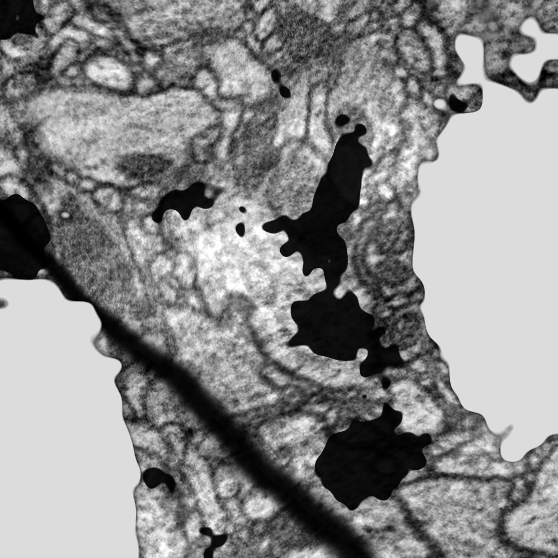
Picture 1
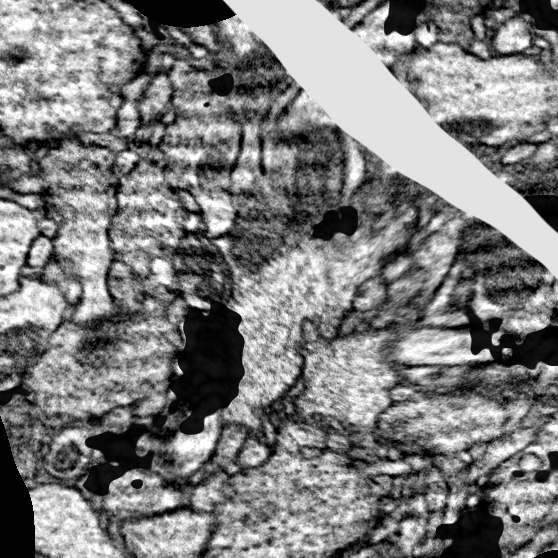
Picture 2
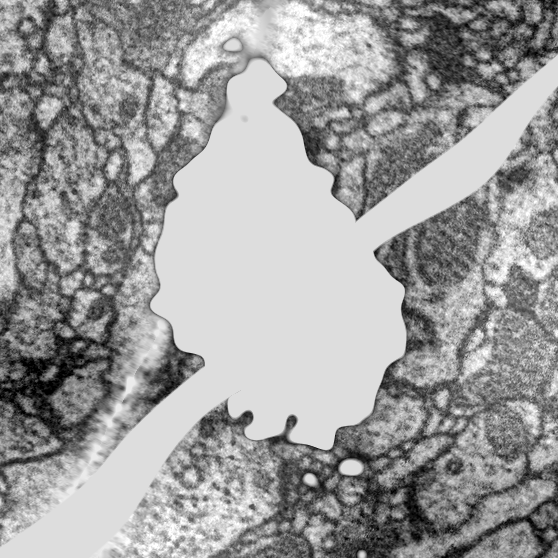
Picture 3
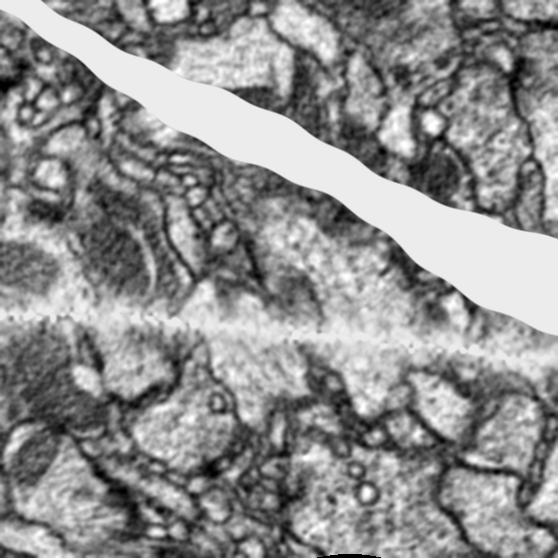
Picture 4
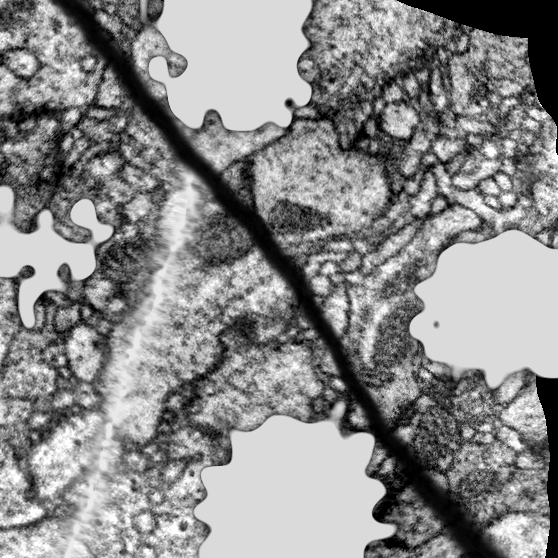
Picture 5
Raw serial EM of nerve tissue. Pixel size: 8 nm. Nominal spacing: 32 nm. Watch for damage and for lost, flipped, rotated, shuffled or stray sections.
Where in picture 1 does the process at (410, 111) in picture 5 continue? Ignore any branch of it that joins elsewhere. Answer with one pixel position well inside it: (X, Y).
(110, 74)

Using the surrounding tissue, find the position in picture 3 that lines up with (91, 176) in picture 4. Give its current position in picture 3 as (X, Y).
(433, 121)

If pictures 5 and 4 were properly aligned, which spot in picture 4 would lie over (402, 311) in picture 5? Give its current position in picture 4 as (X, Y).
(111, 235)

